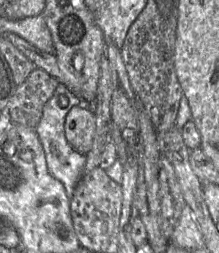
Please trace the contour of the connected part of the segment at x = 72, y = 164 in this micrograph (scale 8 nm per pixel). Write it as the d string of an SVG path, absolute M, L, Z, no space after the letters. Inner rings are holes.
M60 83L55 90L54 96L44 105L42 117L36 127L36 132L44 151L47 169L55 179L62 183L69 199L72 197L77 182L83 175L86 157L84 154L75 151L67 142L64 123L68 112L81 102L81 99L75 96L66 85ZM61 94L66 95L68 98L68 104L65 107L59 105L59 95Z

